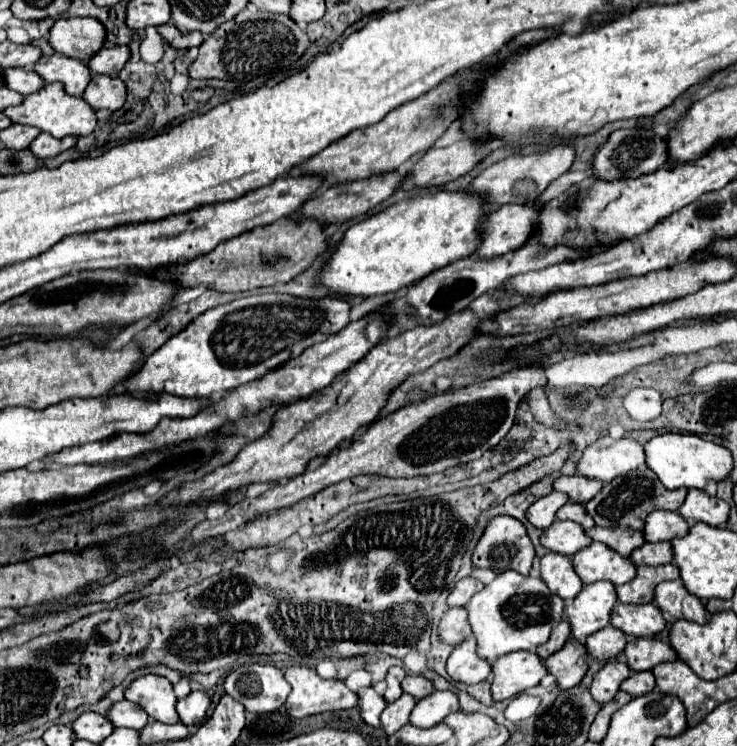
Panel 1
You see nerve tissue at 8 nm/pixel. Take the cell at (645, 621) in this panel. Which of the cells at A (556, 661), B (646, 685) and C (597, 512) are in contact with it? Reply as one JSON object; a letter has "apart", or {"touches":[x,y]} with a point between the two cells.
{"A":"apart","B":"apart","C":"apart"}

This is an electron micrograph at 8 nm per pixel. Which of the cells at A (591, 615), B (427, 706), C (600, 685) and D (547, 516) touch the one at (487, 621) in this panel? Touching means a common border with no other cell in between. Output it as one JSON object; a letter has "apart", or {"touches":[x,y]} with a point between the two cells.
{"A":{"touches":[563,609]},"B":"apart","C":"apart","D":"apart"}

